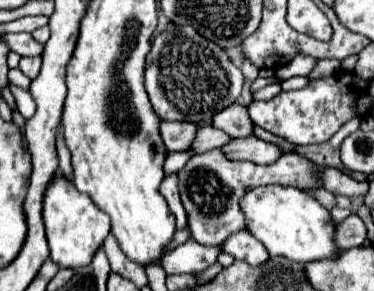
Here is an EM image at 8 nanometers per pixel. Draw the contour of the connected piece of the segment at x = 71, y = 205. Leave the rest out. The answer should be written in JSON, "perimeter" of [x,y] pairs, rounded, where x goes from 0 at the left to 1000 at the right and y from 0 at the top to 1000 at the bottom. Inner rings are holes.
{"perimeter":[[[147,601],[147,622],[136,622],[136,649],[126,649],[126,663],[115,670],[115,759],[136,890],[158,918],[190,918],[190,924],[233,911],[249,890],[254,863],[275,842],[297,787],[291,746],[270,732],[233,670],[211,663],[195,622],[174,601]]]}

